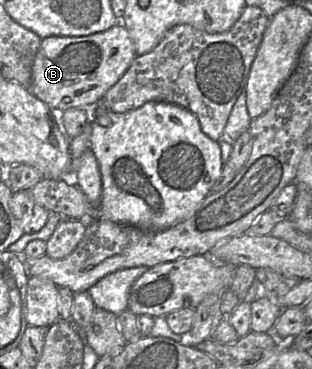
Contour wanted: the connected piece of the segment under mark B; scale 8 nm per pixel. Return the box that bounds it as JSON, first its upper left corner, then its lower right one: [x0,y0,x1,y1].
[30,21,136,110]

